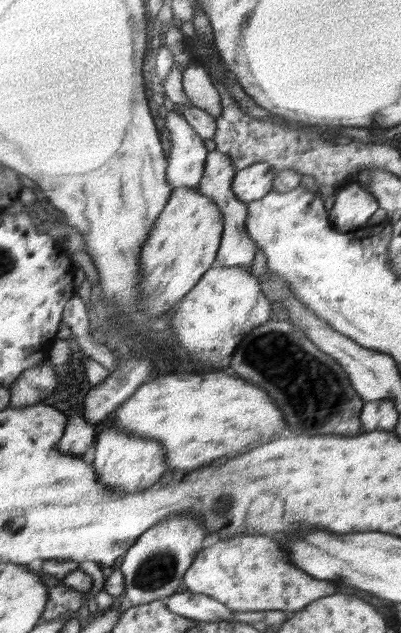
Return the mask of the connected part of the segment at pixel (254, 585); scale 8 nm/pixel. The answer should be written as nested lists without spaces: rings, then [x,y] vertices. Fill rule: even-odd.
[[[247,534],[247,536],[233,536],[229,540],[211,540],[205,546],[205,550],[197,553],[191,566],[185,571],[182,583],[185,590],[206,594],[223,602],[229,610],[237,610],[237,612],[245,612],[245,610],[301,610],[301,608],[305,608],[305,604],[309,604],[317,598],[335,594],[339,590],[331,582],[315,580],[313,576],[293,568],[287,562],[287,554],[279,548],[279,544],[269,534],[263,534],[263,536]]]

